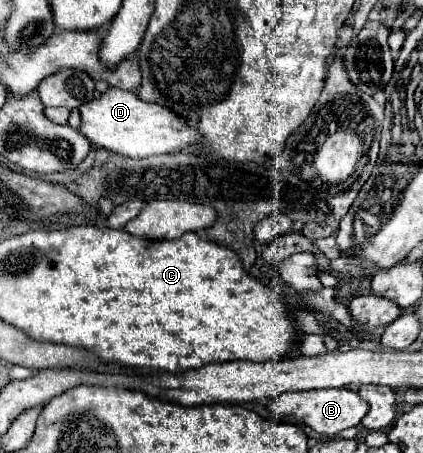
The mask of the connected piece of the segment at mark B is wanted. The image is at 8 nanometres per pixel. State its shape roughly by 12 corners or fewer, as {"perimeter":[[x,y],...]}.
{"perimeter":[[353,389],[283,393],[275,415],[315,433],[359,425],[369,405]]}

